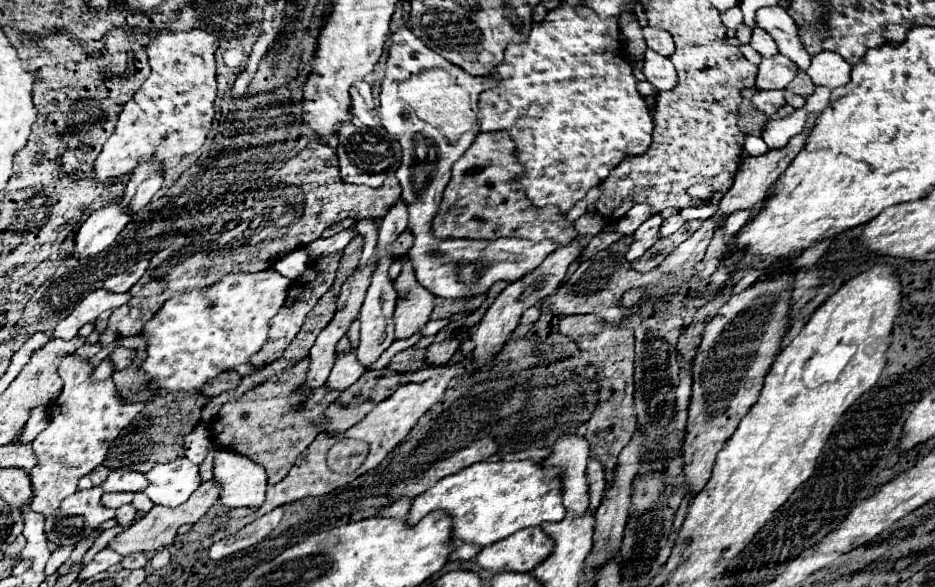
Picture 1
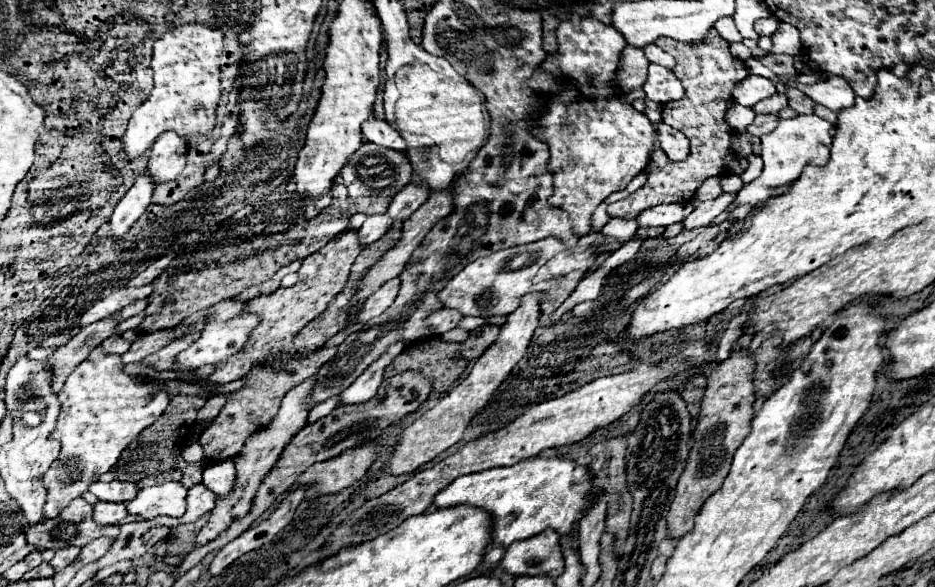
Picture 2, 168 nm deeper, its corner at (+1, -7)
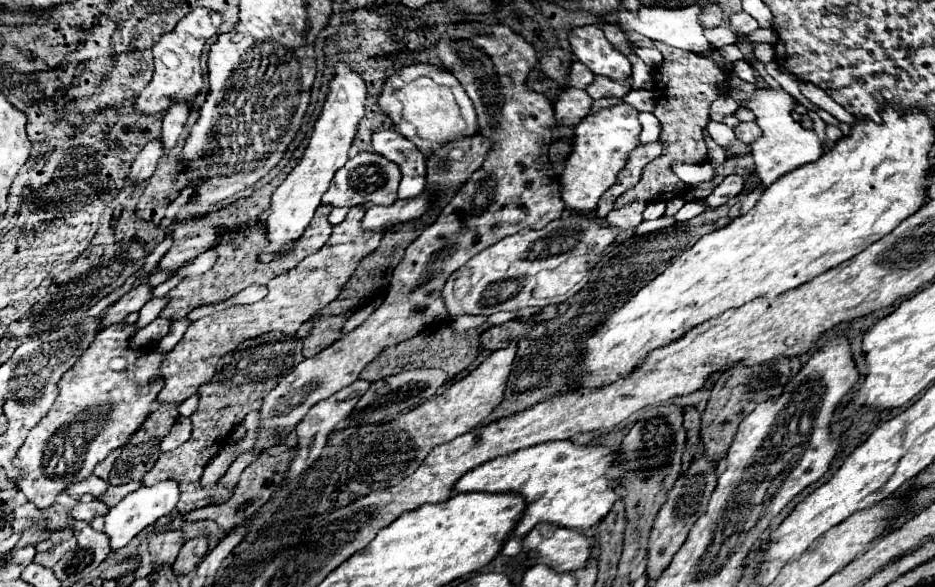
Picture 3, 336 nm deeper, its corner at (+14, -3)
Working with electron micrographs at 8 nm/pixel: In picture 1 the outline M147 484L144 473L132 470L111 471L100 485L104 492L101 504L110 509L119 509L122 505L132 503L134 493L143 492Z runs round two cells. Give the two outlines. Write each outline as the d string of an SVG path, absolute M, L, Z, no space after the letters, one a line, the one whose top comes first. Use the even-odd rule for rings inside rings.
M120 470L111 471L107 479L101 483L100 488L104 494L115 492L131 492L134 494L143 492L147 484L146 474L132 470Z
M131 492L107 493L101 496L101 504L110 509L119 509L122 505L132 503L134 494Z

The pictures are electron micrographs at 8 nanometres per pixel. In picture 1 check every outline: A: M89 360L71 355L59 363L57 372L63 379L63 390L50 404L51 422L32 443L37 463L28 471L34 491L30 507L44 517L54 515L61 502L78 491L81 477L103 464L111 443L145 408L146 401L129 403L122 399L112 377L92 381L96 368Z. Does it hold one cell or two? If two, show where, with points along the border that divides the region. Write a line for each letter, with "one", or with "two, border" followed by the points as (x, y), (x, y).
A: one

